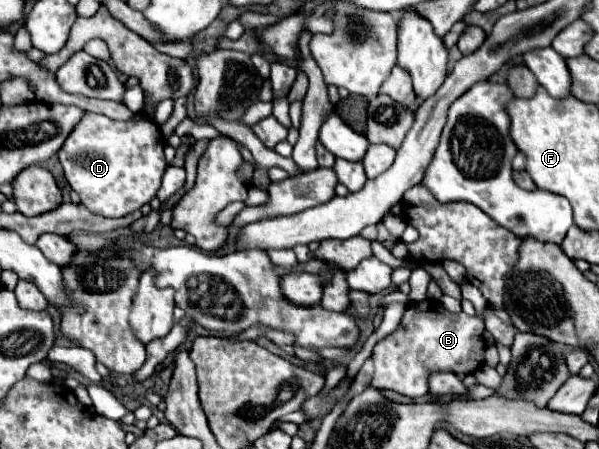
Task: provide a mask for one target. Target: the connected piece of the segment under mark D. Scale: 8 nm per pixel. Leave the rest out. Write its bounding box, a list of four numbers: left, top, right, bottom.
[57,113,167,217]

